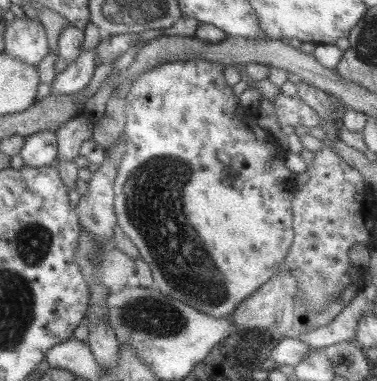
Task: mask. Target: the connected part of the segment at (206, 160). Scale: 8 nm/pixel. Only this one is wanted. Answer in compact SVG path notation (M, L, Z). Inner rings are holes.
M194 57L193 59L183 60L183 59L172 59L166 63L157 64L152 69L144 72L142 75L134 78L132 82L132 86L130 86L129 92L125 95L125 124L123 127L123 133L126 137L126 146L124 149L124 153L120 158L120 163L117 168L117 172L113 181L113 212L115 215L115 220L117 221L118 227L120 227L121 231L123 231L136 245L136 249L138 249L138 253L140 253L140 259L144 261L144 263L148 263L148 267L150 267L150 271L152 271L152 279L154 283L154 287L157 288L158 291L162 292L164 295L175 299L176 301L180 301L184 305L188 305L188 307L192 307L199 311L200 313L205 313L214 319L220 319L222 317L228 316L229 313L236 309L238 304L245 298L248 297L251 293L254 293L256 289L258 289L265 281L268 281L275 273L278 273L281 270L281 264L283 263L284 257L288 253L289 245L293 240L293 231L292 231L292 212L291 212L291 201L292 201L292 191L293 188L296 187L294 178L296 174L290 171L284 163L286 159L286 155L288 153L287 149L281 147L281 145L276 142L276 137L267 132L265 129L262 129L256 121L257 111L251 111L249 108L242 107L238 103L238 97L236 97L231 89L230 85L226 85L224 81L225 73L229 71L222 63L216 63L215 61L206 61L201 57ZM221 151L228 155L230 158L230 165L224 166L222 162L220 162L216 157L216 152Z

